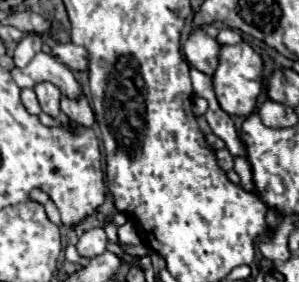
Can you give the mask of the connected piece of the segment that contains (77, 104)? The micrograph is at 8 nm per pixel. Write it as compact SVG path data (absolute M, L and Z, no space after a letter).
M82 94L80 100L68 100L68 98L62 98L62 112L78 126L84 126L84 128L90 128L94 124L94 114L92 114L92 108L86 100L86 96Z

